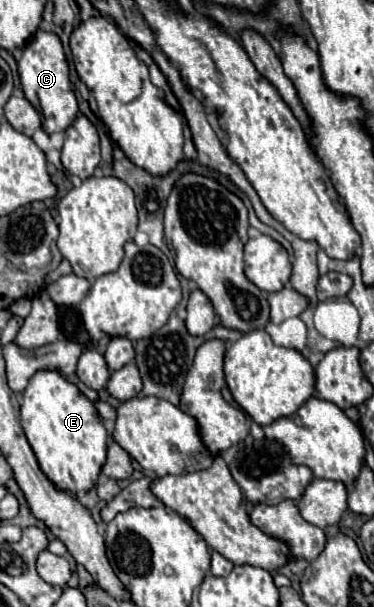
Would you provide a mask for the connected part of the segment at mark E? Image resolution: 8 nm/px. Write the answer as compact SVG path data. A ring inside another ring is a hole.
M37 371L21 401L21 425L47 479L65 493L77 495L97 485L107 461L109 433L93 403L61 373Z

